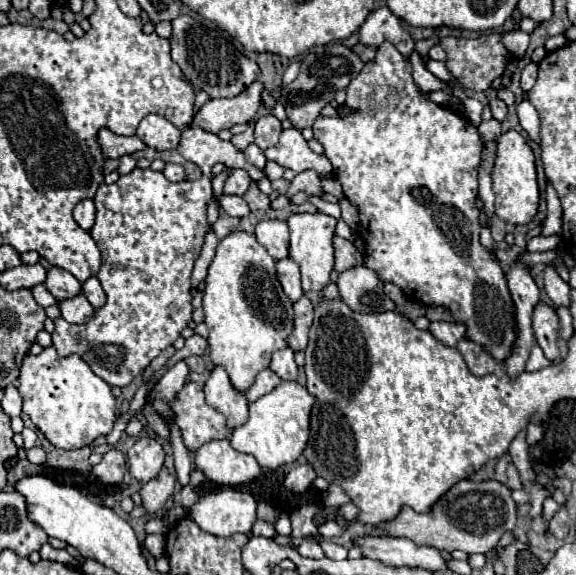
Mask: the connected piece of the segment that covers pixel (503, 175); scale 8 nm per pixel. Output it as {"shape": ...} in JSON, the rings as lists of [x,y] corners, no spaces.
{"shape":[[[507,131],[497,139],[497,159],[495,159],[491,179],[493,179],[497,217],[507,221],[507,223],[527,225],[537,213],[539,187],[537,187],[533,151],[517,131]]]}

